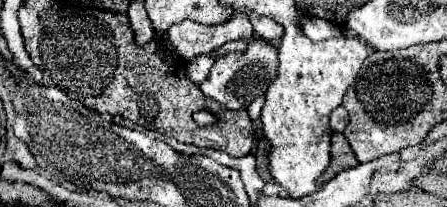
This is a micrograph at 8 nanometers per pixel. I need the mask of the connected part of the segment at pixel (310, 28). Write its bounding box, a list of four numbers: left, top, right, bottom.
[301,17,343,41]

